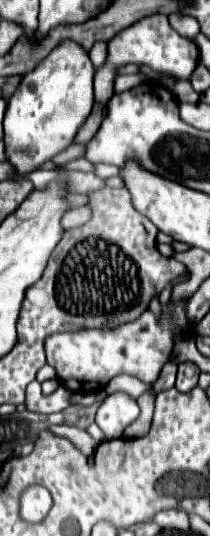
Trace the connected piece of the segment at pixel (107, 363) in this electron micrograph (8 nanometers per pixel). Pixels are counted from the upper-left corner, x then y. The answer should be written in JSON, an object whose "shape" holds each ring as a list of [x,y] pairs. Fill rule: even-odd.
{"shape":[[[182,299],[178,303],[168,301],[166,305],[162,305],[162,315],[160,319],[156,319],[156,315],[152,311],[144,311],[136,321],[132,323],[124,323],[118,325],[114,329],[78,329],[78,331],[66,331],[66,333],[54,333],[50,337],[46,337],[44,341],[44,351],[46,351],[46,363],[50,367],[56,369],[56,377],[60,381],[60,385],[68,387],[68,389],[78,389],[78,391],[96,391],[108,385],[108,381],[120,373],[132,375],[144,383],[154,383],[162,371],[162,367],[170,361],[172,349],[174,349],[174,337],[176,335],[190,335],[194,329],[188,323],[186,317],[186,303],[188,299]]]}

